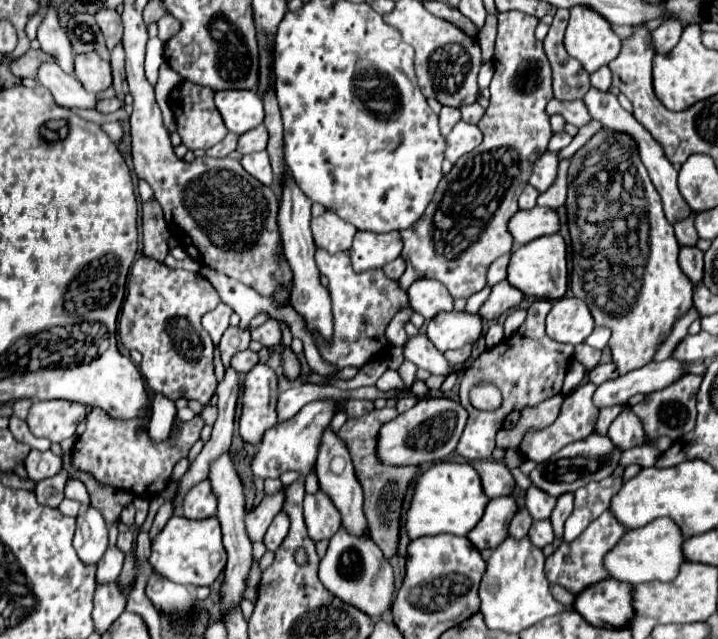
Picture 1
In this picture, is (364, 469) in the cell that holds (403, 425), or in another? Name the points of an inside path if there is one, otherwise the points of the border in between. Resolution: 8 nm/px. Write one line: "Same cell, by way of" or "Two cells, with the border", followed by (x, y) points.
Two cells, with the border (400, 414), (381, 427), (377, 439), (377, 455), (387, 465), (416, 465), (422, 468)

